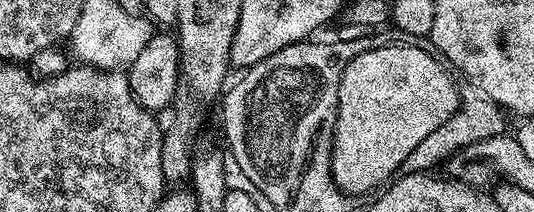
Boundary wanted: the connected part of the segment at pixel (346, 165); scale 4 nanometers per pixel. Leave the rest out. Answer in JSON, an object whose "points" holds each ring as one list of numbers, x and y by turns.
{"points":[[380,45,377,49,368,47,344,68,336,104,336,123,332,126,330,142,332,178,341,194,368,193,391,182,400,173,400,165,408,158,410,151,414,151,414,147,418,147,426,135,438,131,438,127,442,127,442,123,446,123,450,115,460,108,462,94,452,82,453,74,429,53,416,45]]}

